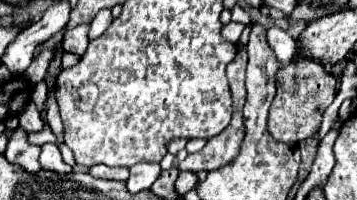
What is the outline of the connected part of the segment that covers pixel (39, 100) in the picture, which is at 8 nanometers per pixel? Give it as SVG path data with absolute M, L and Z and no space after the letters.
M44 80L32 88L31 97L32 102L36 105L39 112L41 112L47 97L47 85Z

